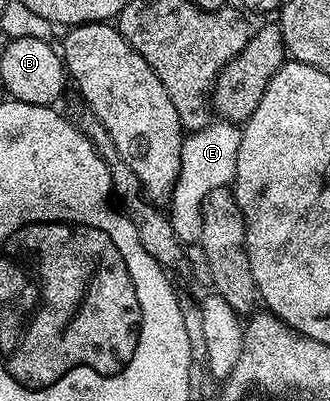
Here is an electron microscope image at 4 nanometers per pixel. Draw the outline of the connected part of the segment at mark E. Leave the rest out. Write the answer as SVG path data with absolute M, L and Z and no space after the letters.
M216 120L204 129L191 131L183 139L180 176L168 203L170 223L183 244L199 243L202 237L201 206L208 193L233 183L241 138L241 129L235 123Z

